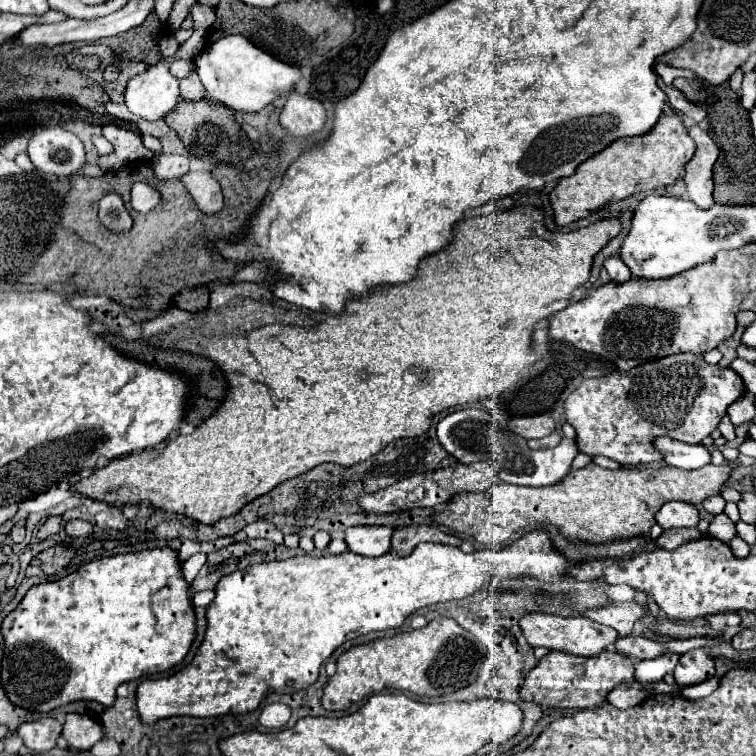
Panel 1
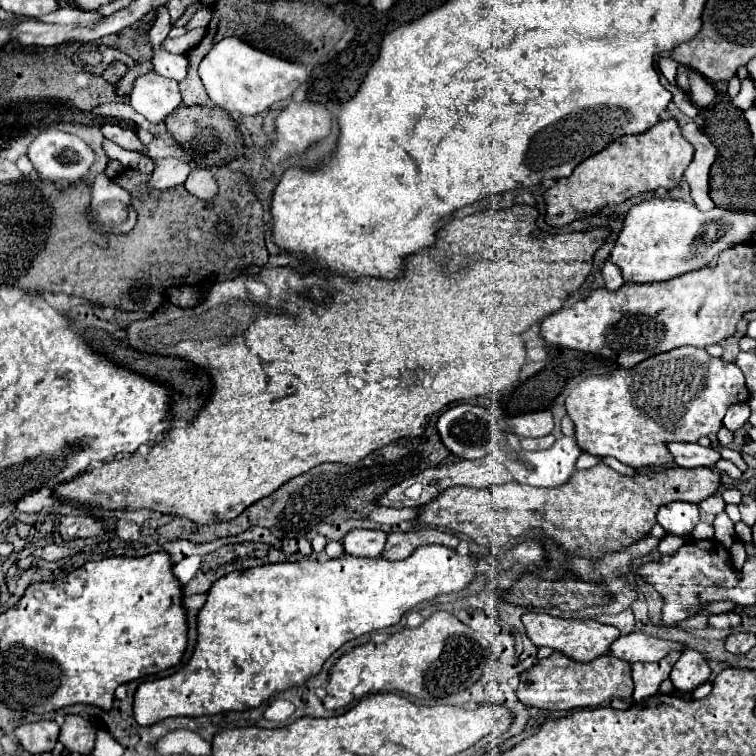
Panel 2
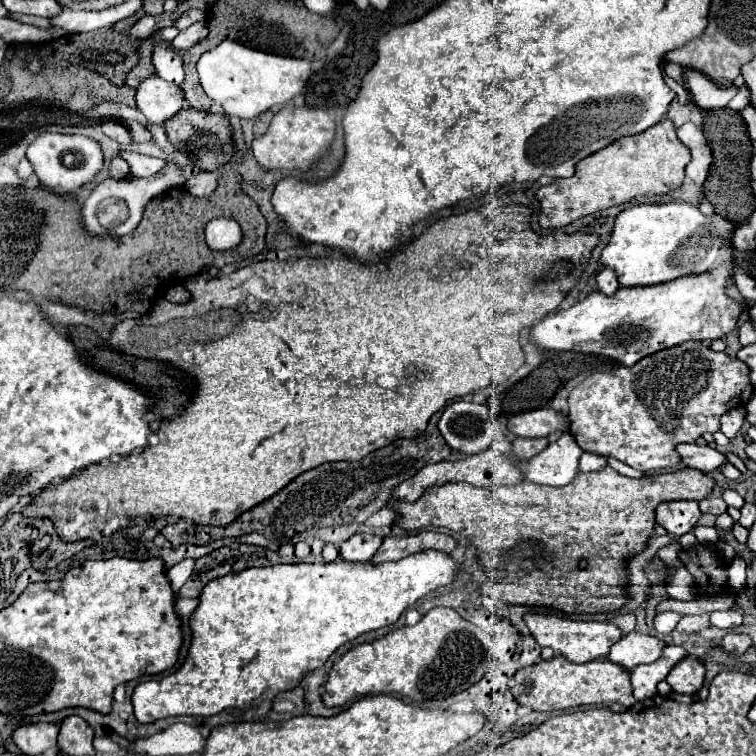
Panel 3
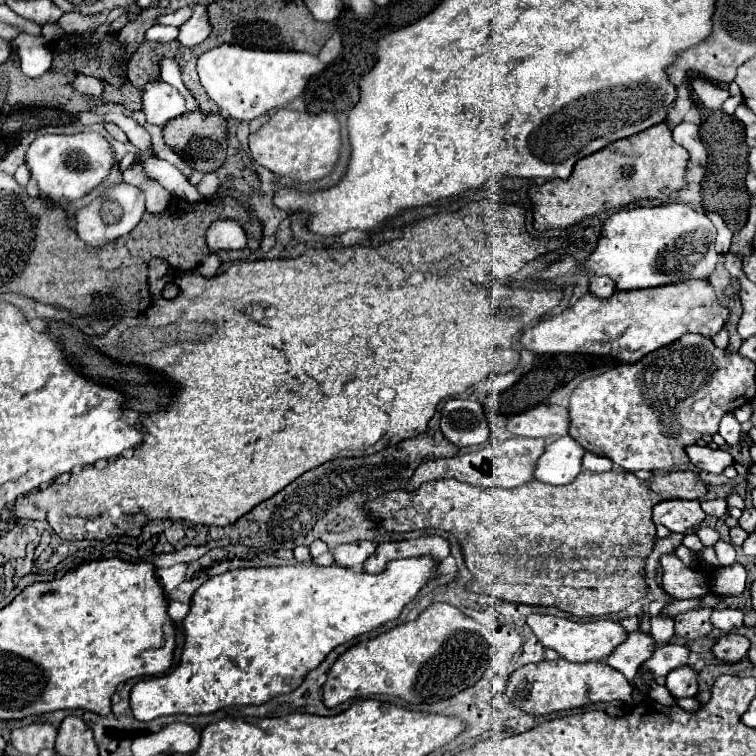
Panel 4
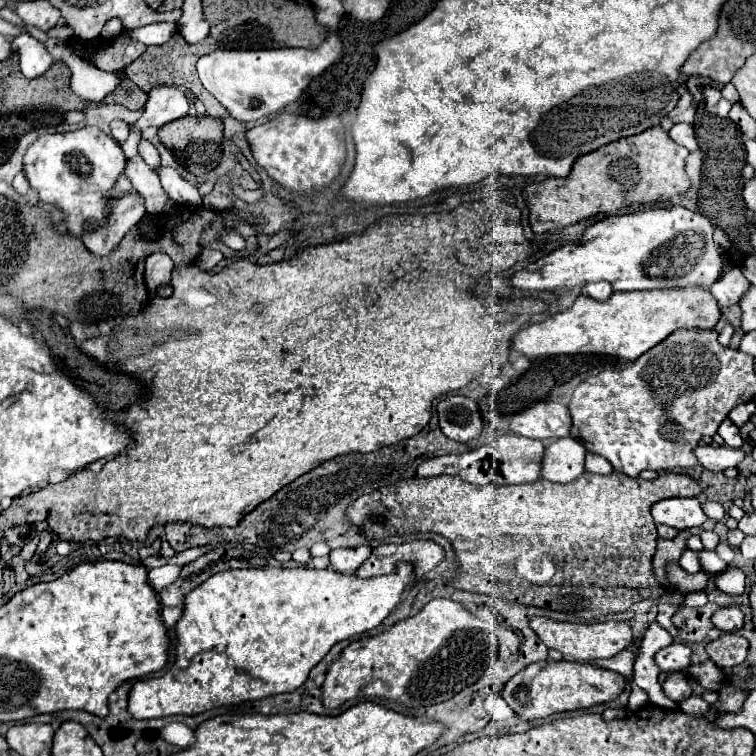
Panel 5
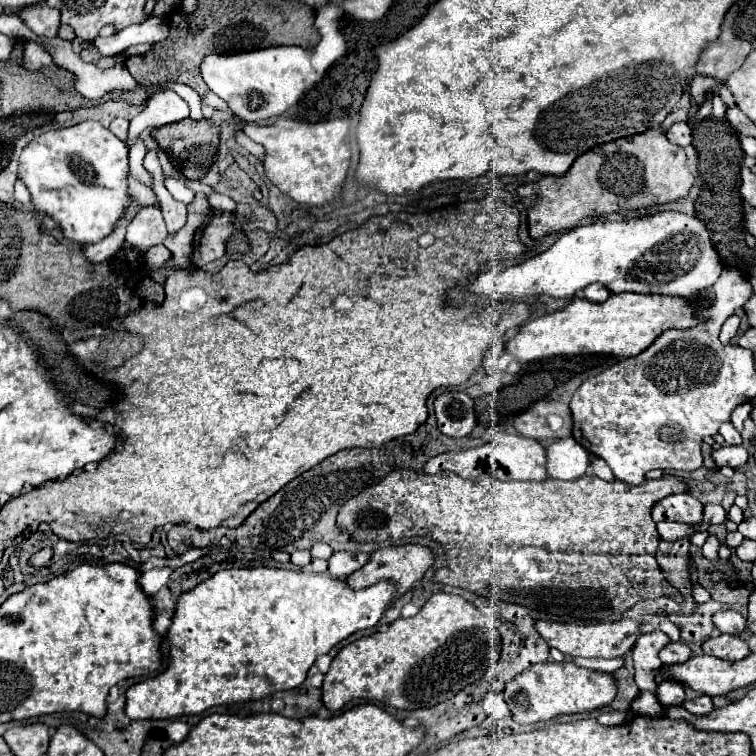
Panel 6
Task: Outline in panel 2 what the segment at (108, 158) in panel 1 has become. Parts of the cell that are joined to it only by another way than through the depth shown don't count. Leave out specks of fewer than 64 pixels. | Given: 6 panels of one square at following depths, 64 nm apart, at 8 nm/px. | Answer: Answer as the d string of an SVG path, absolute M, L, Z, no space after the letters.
M104 124L102 134L108 140L116 142L118 146L122 146L124 150L132 150L132 152L142 152L144 150L144 144L138 140L136 132L128 130L128 128L122 128L122 126L116 126L116 124Z

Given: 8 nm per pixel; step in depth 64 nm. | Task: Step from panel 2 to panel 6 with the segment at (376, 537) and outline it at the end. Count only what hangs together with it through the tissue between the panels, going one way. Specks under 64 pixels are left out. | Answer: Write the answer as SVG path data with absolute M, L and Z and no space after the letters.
M334 552L330 556L330 566L328 566L328 574L334 578L348 578L352 572L356 572L358 568L362 568L368 560L368 552Z

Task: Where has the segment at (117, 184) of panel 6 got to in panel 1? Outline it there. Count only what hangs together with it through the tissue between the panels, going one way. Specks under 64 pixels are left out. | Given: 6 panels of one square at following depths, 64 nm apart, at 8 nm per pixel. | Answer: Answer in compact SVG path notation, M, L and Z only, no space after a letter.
M44 126L34 132L28 144L28 156L40 172L60 178L76 174L86 162L80 138L62 126Z

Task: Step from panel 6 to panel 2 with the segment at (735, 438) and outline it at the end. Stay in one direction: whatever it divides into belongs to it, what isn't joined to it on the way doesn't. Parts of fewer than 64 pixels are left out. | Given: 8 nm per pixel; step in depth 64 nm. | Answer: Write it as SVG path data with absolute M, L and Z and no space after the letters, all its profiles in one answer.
M734 404L732 408L728 408L728 412L726 412L726 416L724 416L724 426L734 432L734 430L738 430L740 426L744 426L748 418L750 418L750 408L748 408L748 404Z

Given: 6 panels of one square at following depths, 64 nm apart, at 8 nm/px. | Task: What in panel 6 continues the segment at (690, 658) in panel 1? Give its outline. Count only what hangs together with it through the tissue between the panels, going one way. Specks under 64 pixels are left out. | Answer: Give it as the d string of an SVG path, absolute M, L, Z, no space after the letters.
M662 680L658 684L658 700L664 706L680 706L684 702L686 694L680 684L672 684L672 680Z

